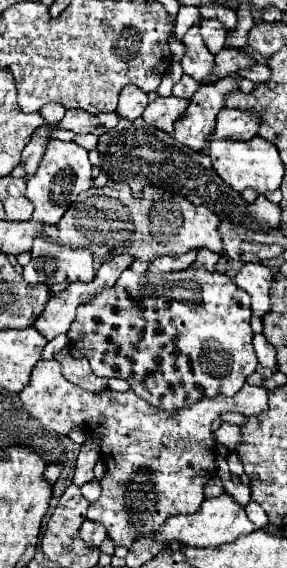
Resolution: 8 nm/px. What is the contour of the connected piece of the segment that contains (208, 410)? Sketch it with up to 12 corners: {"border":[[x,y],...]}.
{"border":[[39,361],[19,393],[59,435],[99,439],[87,519],[115,545],[197,513],[212,423],[269,409],[245,385],[167,415]]}

